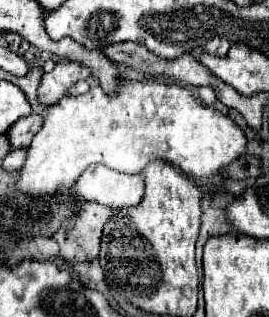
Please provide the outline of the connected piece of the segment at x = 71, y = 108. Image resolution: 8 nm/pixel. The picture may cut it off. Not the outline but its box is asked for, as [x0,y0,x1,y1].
[18,79,246,195]

